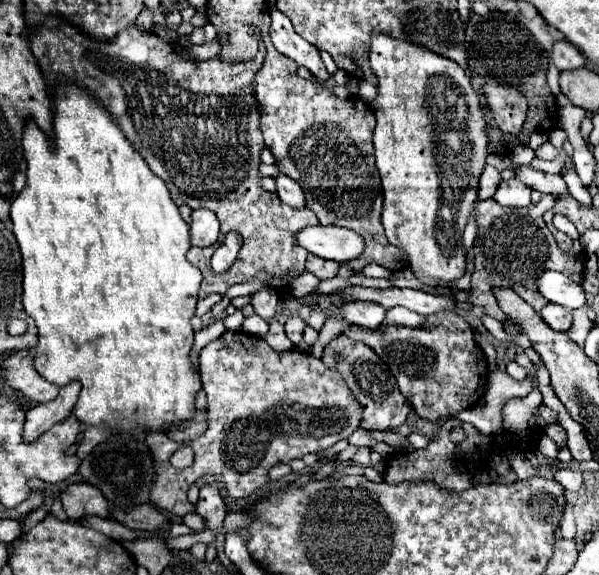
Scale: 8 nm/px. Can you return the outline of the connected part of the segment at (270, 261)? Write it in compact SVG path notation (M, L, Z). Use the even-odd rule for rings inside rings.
M56 16L48 18L38 30L30 34L30 48L46 76L48 94L52 98L58 90L58 84L78 84L78 88L92 92L92 96L100 100L112 114L124 136L146 160L150 170L166 182L176 206L186 204L192 210L206 208L218 216L222 228L216 246L192 248L188 252L188 260L198 266L204 276L198 298L206 298L208 294L224 294L230 286L248 280L260 280L268 288L286 290L284 286L288 286L306 270L304 262L308 250L296 244L296 232L306 226L316 226L316 214L312 214L308 208L292 208L284 204L276 192L264 192L260 188L258 166L264 138L260 132L260 106L254 92L254 76L264 62L260 52L246 62L226 62L220 56L210 60L194 60L184 48L180 50L178 42L164 42L152 32L148 34L136 26L124 28L114 42L96 42L74 28L70 22L64 22ZM230 230L240 232L244 244L232 268L224 274L216 274L210 268L210 256Z

